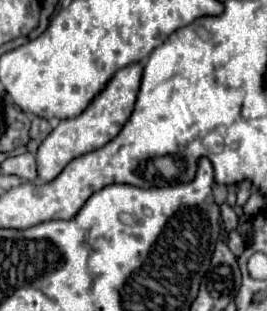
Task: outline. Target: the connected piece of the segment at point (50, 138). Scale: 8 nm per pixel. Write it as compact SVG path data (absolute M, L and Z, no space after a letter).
M141 63L119 69L119 73L115 73L115 77L107 83L103 93L99 93L99 97L95 97L95 101L79 117L63 119L47 135L47 139L39 145L39 151L37 151L37 165L39 165L37 173L39 173L39 179L43 183L53 181L69 161L107 145L121 131L121 127L127 123L127 119L133 113L133 105L135 105L139 87L141 87L141 77L143 77L143 65Z

